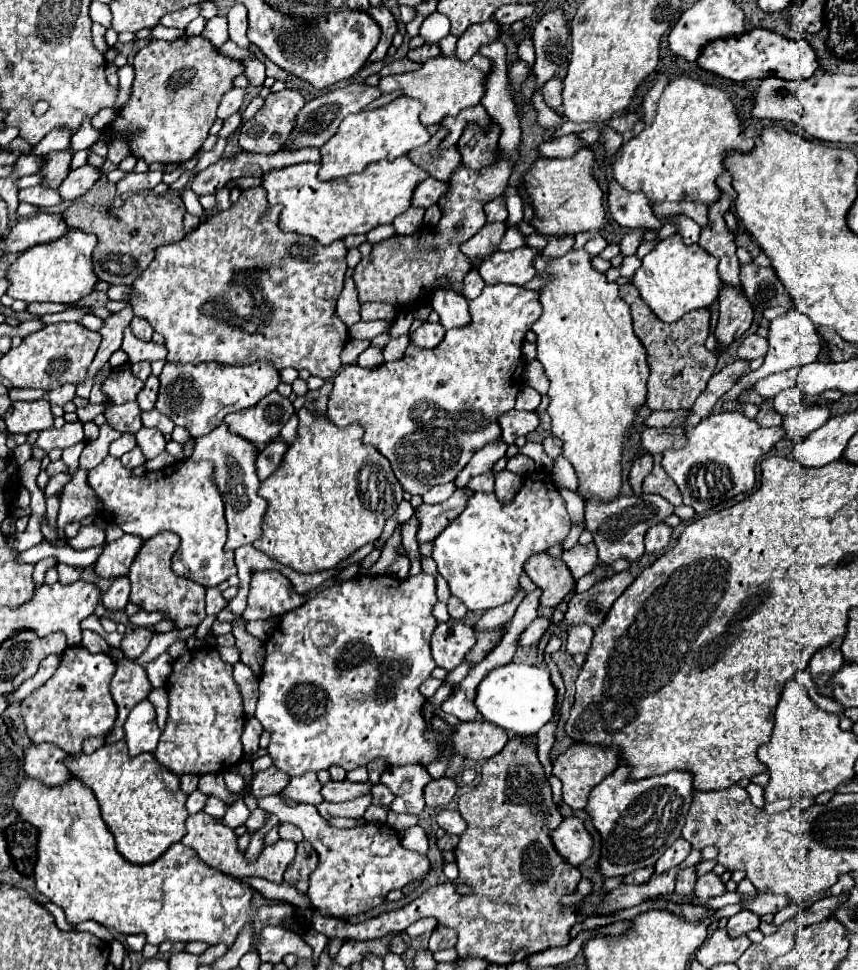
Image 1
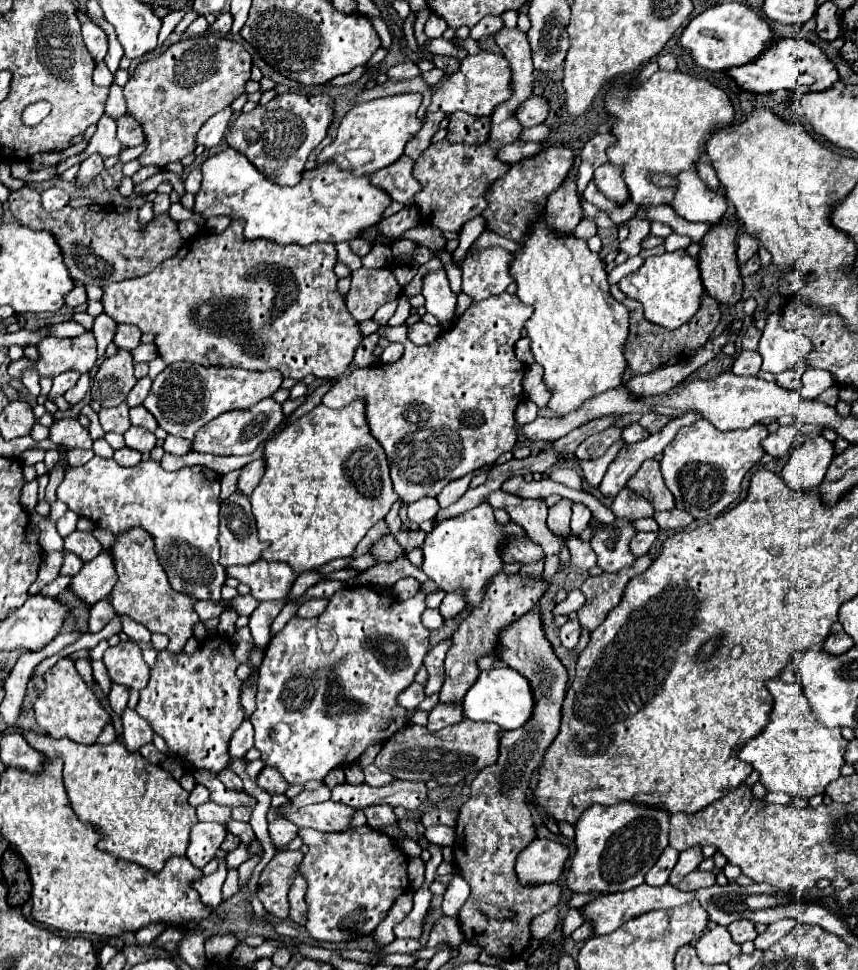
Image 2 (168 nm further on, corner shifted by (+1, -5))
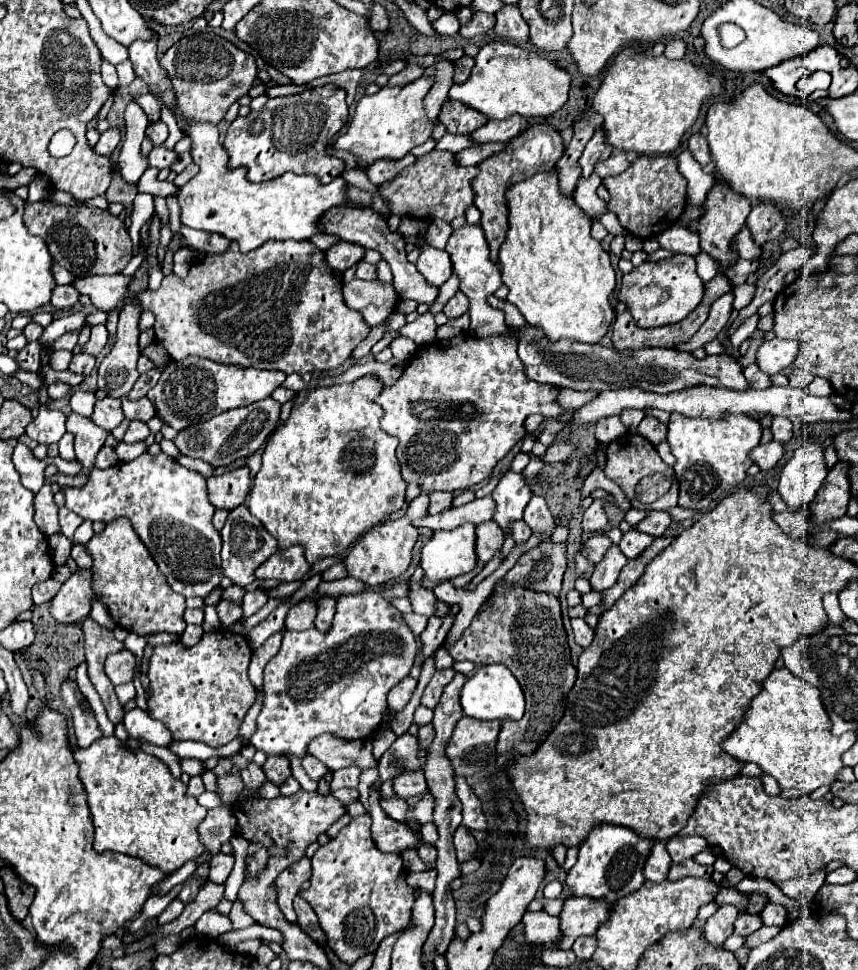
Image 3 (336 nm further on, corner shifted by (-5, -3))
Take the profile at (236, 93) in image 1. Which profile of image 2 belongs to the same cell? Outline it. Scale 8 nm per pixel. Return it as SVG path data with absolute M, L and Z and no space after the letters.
M228 108L228 110L222 110L222 112L216 114L216 116L212 116L212 118L200 128L200 134L198 134L198 138L196 138L196 144L198 144L198 146L204 146L204 148L216 146L216 144L222 140L226 128L228 128L230 116L232 116L232 110L230 110L230 108Z

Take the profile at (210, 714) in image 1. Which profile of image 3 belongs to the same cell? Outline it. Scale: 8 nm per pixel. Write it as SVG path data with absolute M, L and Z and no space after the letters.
M214 630L202 634L200 642L192 648L182 646L180 642L168 646L156 646L148 666L150 678L150 694L148 694L148 710L154 720L162 720L162 724L172 732L174 740L198 740L212 748L220 748L238 736L240 724L254 704L256 688L248 678L248 664L252 658L252 650L242 634L234 634L232 630Z

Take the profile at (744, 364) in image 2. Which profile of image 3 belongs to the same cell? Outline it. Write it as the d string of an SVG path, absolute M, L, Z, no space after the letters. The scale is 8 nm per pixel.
M758 364L746 366L746 368L744 368L744 376L746 376L748 384L750 384L752 388L756 388L756 390L762 390L762 388L768 388L768 386L770 386L770 376L764 374L764 372L758 368Z

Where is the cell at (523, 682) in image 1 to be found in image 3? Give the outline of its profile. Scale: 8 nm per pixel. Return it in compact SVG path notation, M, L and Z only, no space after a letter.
M502 664L480 666L460 692L462 710L466 716L476 720L520 720L524 716L524 692L518 678Z

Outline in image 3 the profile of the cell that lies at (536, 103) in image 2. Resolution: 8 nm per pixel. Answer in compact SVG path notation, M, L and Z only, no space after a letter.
M510 116L506 120L488 120L482 128L478 128L472 138L476 142L506 142L518 136L526 128L528 120L524 116Z

